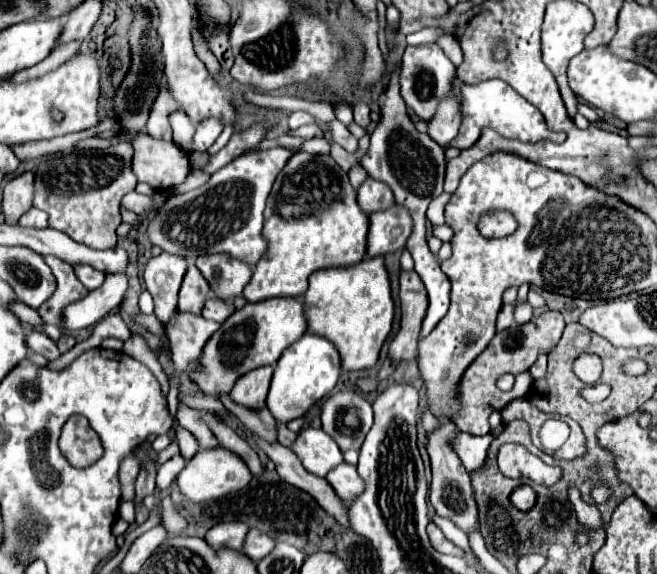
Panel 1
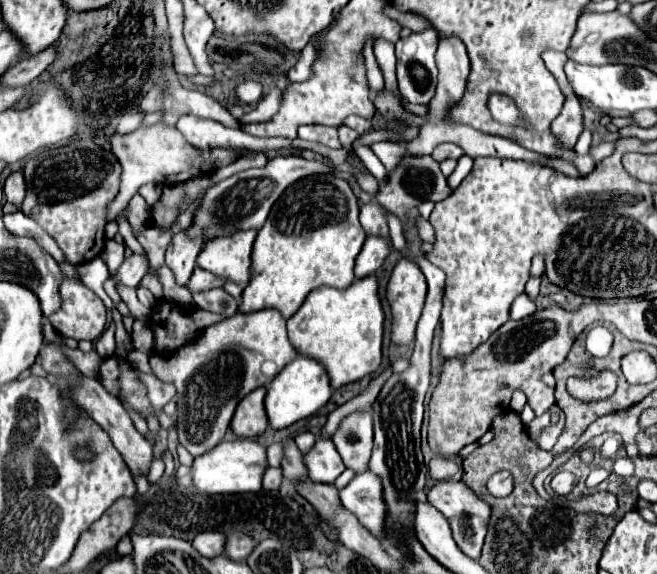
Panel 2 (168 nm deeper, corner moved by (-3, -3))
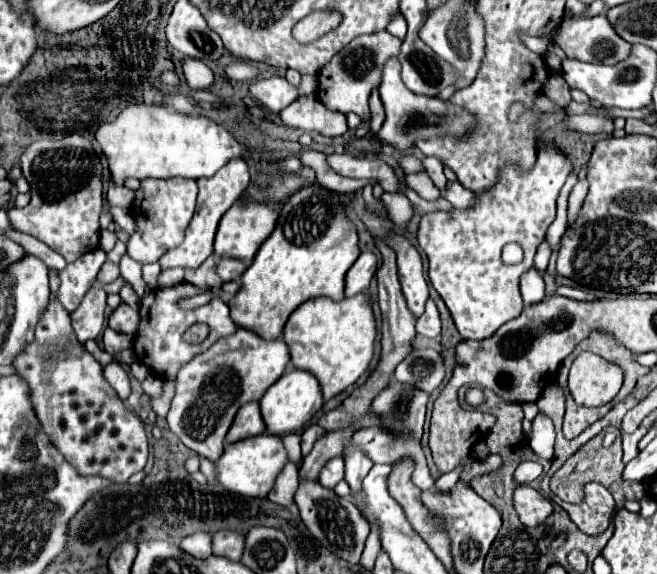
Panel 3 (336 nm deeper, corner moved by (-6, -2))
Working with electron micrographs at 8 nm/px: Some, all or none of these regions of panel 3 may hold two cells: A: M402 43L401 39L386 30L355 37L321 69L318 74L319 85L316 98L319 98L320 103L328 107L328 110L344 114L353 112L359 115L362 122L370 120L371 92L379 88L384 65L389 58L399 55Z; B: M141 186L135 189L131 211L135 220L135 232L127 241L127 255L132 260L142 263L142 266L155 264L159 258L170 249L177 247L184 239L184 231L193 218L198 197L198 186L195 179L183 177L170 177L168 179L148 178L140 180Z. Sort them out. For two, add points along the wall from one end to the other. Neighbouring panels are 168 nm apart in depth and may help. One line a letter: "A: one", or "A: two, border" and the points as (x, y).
A: one
B: one

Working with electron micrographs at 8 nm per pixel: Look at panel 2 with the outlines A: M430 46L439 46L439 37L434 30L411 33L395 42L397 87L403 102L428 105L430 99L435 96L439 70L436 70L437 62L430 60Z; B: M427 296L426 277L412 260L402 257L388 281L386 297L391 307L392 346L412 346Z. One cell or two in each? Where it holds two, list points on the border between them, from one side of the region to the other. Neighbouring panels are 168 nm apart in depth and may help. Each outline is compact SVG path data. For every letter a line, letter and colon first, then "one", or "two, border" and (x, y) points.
A: one
B: one

